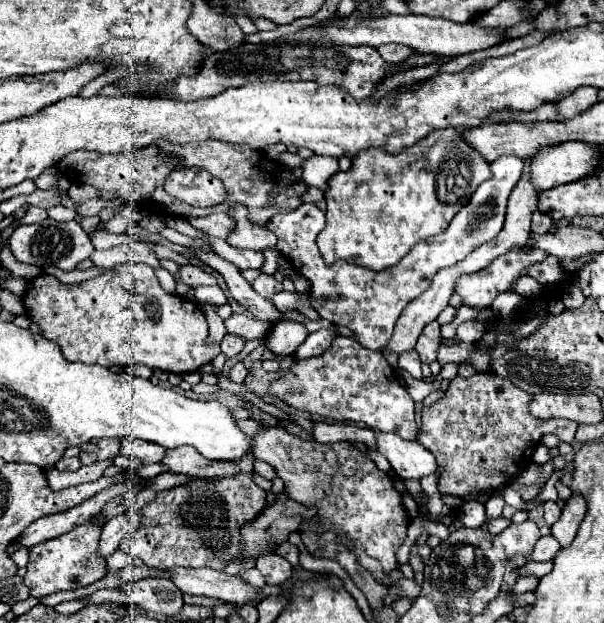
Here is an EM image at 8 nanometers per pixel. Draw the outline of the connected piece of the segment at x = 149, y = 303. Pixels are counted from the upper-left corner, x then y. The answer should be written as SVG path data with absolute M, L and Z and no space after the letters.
M133 263L133 265L117 265L93 279L83 283L65 285L53 275L39 275L29 281L27 291L23 293L23 307L31 321L41 327L43 337L55 341L67 361L81 363L99 363L101 367L110 368L119 365L121 368L132 368L135 364L143 364L151 369L163 369L167 373L193 373L203 365L211 363L215 355L219 355L219 345L207 345L207 321L199 305L187 299L179 299L177 295L169 295L159 285L153 267Z

